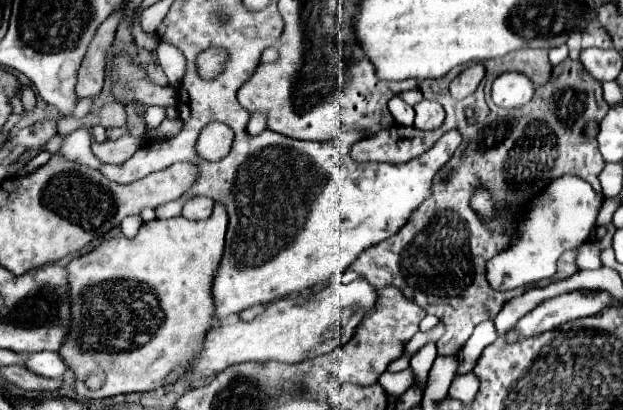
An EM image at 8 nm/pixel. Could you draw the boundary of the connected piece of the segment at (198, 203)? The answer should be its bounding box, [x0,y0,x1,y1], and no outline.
[183,198,213,220]

